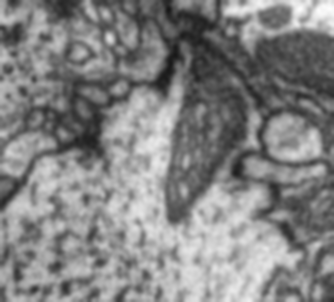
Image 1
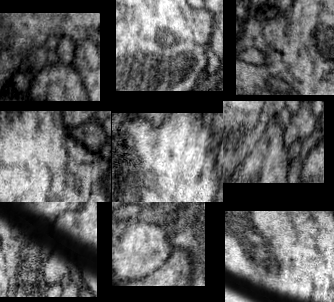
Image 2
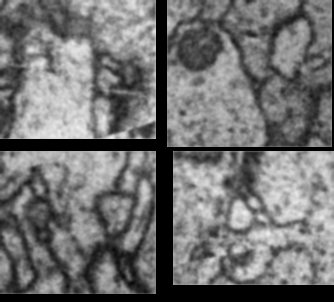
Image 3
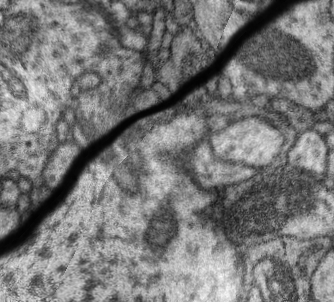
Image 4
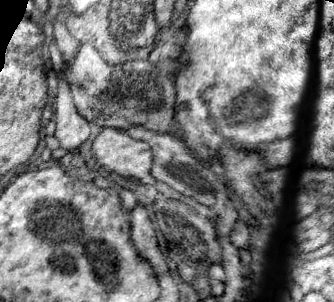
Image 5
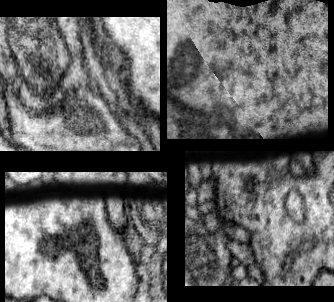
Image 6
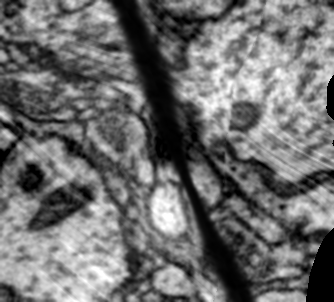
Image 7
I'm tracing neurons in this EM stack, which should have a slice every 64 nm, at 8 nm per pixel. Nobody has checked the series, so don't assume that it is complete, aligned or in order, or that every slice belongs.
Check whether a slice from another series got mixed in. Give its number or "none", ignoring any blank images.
3

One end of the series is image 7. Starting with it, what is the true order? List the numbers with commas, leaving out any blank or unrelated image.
7, 6, 5, 4, 2, 1

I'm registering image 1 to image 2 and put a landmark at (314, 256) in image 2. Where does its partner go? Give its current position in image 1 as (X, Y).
(133, 215)

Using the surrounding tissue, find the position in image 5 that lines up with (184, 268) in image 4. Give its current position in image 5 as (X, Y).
(225, 66)

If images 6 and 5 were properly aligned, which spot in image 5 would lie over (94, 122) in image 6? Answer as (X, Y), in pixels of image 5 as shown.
(155, 99)

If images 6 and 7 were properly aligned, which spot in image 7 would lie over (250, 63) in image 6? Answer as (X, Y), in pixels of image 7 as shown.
(266, 77)

